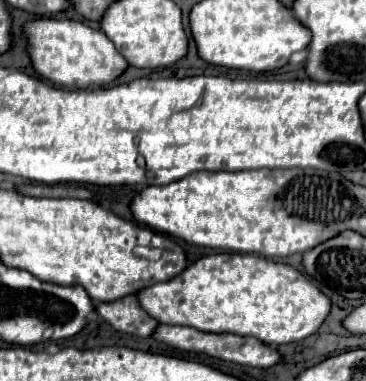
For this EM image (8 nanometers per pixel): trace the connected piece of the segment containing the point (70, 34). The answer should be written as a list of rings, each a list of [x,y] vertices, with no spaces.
[[[62,18],[62,20],[34,20],[24,28],[30,40],[30,58],[34,68],[54,84],[66,88],[90,88],[90,86],[112,86],[126,70],[128,62],[122,60],[120,52],[104,32],[94,30],[82,22]]]

